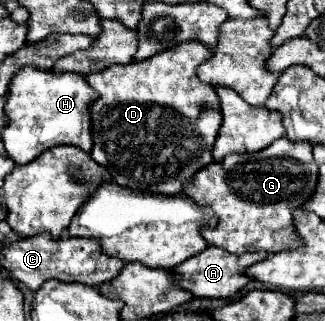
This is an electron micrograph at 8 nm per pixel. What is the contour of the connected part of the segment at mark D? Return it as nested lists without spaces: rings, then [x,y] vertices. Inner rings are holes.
[[[188,40],[172,50],[164,50],[150,60],[132,62],[128,66],[110,66],[104,72],[88,74],[88,84],[100,94],[92,104],[92,158],[102,164],[124,188],[138,188],[140,192],[156,194],[182,194],[184,184],[192,176],[214,162],[212,148],[222,124],[220,100],[212,84],[204,84],[196,76],[196,68],[212,58],[212,50],[198,40]]]

